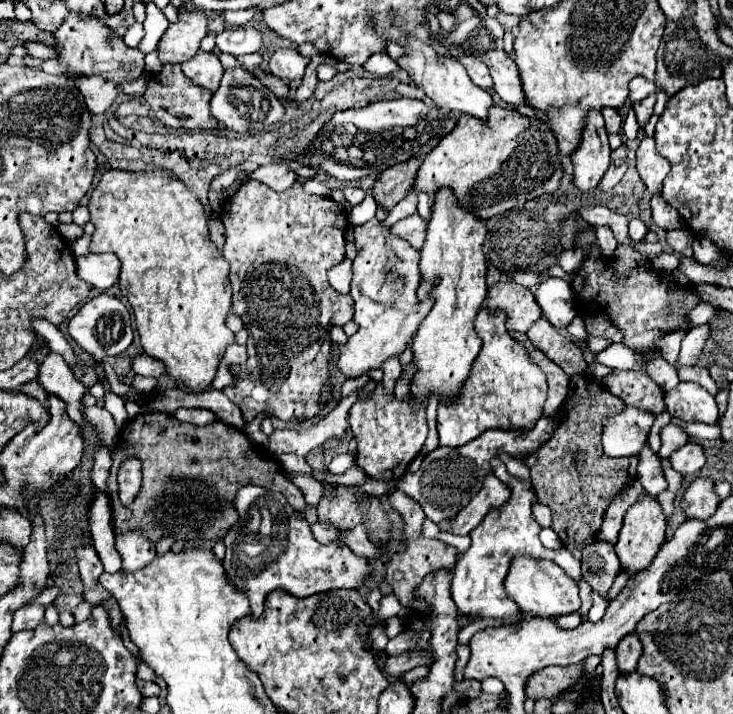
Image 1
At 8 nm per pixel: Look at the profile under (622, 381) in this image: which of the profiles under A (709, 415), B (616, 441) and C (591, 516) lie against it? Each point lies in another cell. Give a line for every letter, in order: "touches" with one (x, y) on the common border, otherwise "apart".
A: touches (664, 400)
B: touches (641, 410)
C: touches (612, 394)

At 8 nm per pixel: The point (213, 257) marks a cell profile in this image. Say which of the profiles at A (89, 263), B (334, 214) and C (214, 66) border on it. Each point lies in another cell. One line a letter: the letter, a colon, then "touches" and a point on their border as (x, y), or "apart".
A: touches (117, 258)
B: touches (228, 279)
C: apart

